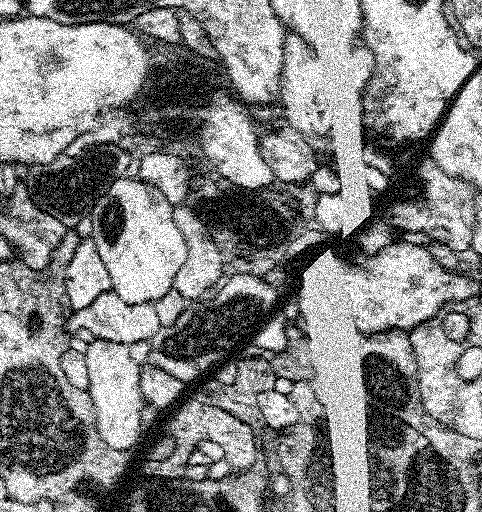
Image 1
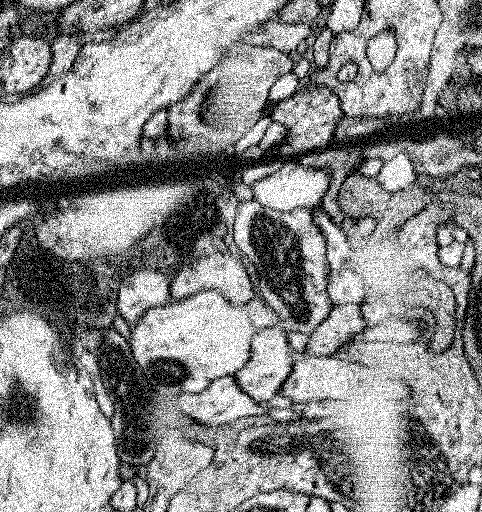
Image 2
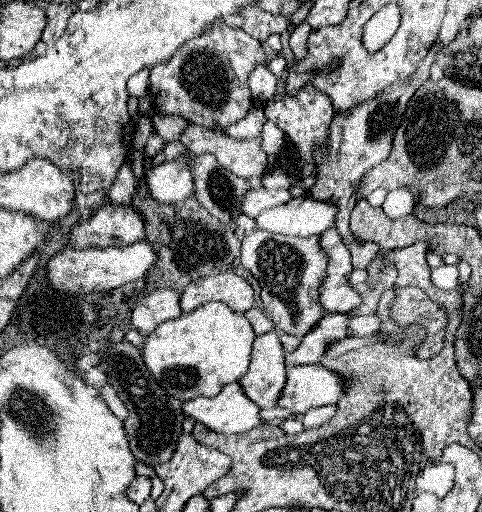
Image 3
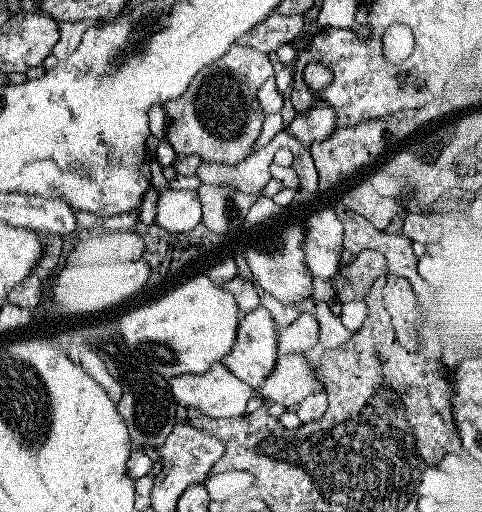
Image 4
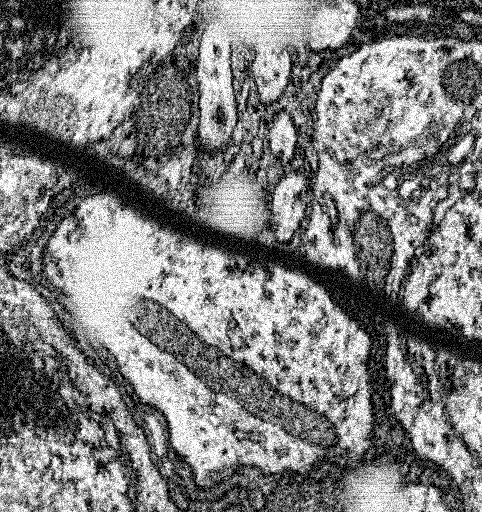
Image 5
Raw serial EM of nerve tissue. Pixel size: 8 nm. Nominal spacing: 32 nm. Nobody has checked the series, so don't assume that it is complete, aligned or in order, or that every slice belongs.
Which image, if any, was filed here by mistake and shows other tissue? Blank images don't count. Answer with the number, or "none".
5

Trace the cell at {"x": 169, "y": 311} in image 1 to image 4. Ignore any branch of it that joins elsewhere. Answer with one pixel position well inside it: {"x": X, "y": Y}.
{"x": 245, "y": 294}

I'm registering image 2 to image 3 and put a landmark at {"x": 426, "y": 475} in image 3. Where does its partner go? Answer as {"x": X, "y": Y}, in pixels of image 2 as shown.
{"x": 451, "y": 499}

